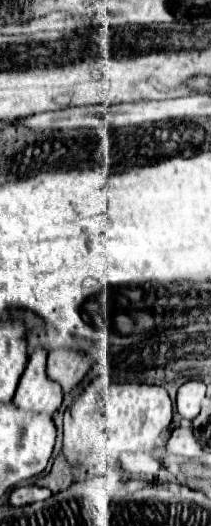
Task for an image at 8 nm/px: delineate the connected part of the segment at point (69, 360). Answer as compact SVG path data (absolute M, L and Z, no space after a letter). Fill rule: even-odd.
M55 349L47 357L47 377L61 385L63 393L75 389L91 367L91 359L79 351Z

